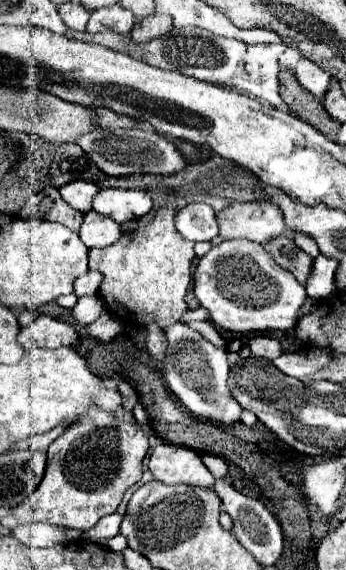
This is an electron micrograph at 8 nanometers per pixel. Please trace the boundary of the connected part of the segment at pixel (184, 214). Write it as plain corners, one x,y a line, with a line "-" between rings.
194,202
186,204
176,212
176,230
188,238
190,242
204,242
212,240
218,234
218,224
216,224
216,212
204,204
204,202

